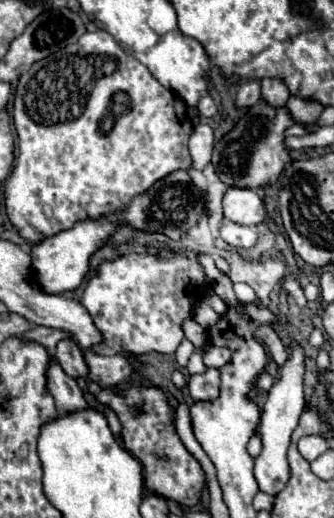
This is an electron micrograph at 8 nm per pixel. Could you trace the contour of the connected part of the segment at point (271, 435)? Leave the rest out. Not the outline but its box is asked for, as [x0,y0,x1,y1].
[255,344,305,496]

